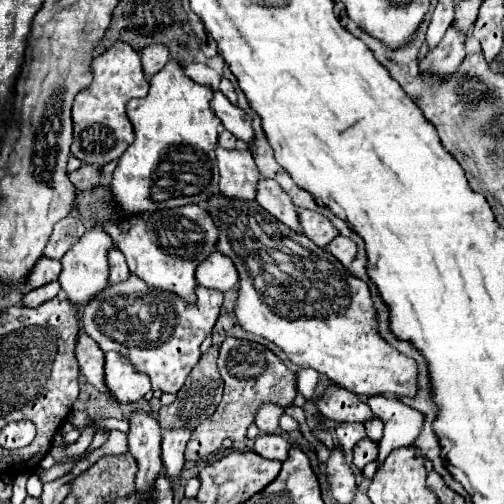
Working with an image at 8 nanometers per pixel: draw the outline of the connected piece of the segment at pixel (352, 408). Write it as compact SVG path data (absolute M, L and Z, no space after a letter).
M336 384L326 386L326 390L314 400L320 414L330 420L348 420L348 422L364 422L372 418L368 404L354 392L338 388Z

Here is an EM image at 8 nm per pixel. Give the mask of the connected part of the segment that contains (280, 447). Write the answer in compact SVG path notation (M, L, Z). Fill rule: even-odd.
M260 434L260 436L256 436L254 450L260 456L270 458L270 460L286 460L290 442L286 438L282 438L280 434Z

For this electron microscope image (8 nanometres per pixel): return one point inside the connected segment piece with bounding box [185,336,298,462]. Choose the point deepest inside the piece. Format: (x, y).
(253, 376)

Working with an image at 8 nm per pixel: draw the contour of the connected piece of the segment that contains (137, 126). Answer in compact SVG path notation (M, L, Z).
M170 60L156 76L150 80L150 92L146 98L130 100L126 112L130 122L134 124L134 142L126 148L126 152L118 158L118 166L112 174L112 182L108 190L112 194L112 202L118 212L122 212L122 220L116 220L122 232L128 232L132 216L140 216L144 212L156 212L162 208L178 208L186 204L204 204L210 196L218 192L216 188L216 144L218 144L218 128L220 120L208 108L208 100L212 98L212 90L208 86L192 82L182 66L176 60Z

